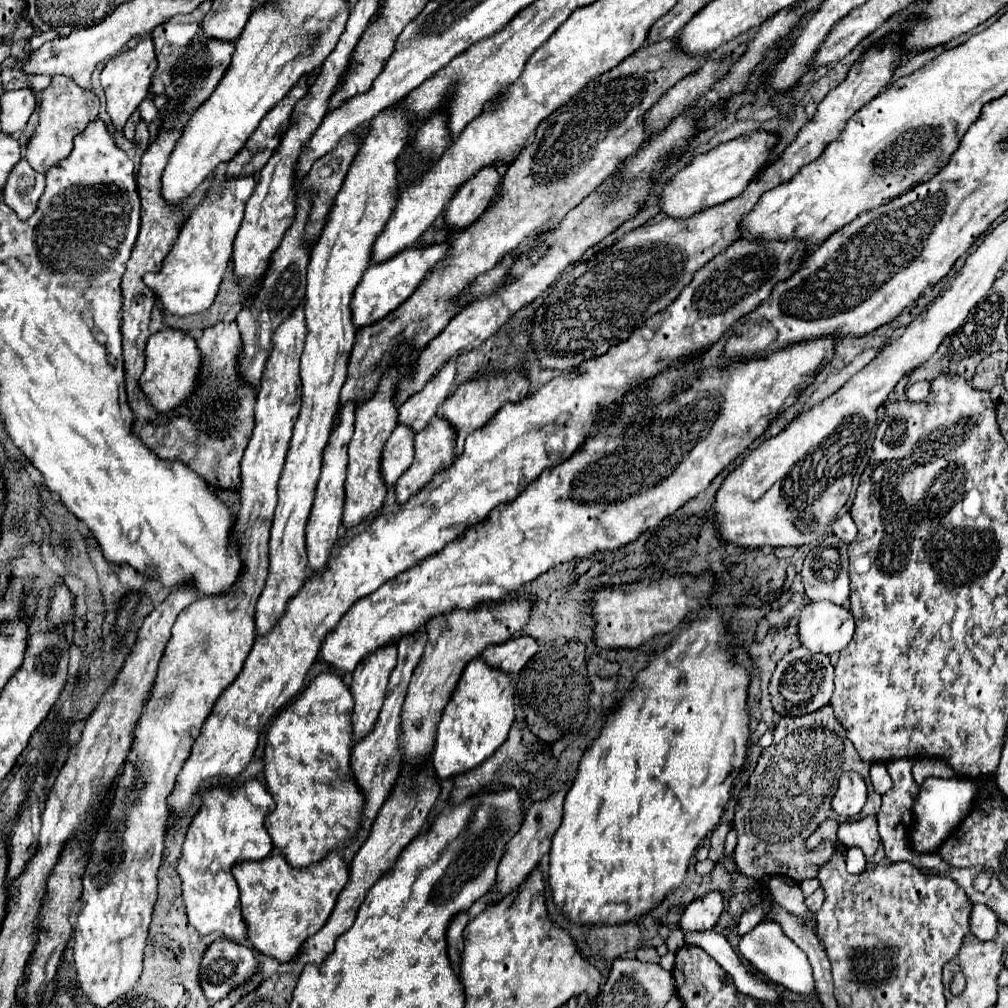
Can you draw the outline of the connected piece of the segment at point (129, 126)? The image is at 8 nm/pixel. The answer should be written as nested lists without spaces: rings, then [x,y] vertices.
[[[135,111],[135,113],[127,119],[127,123],[125,123],[125,127],[123,127],[123,135],[125,135],[127,141],[133,141],[133,137],[135,137],[135,125],[139,123],[139,119],[141,119],[139,111]]]

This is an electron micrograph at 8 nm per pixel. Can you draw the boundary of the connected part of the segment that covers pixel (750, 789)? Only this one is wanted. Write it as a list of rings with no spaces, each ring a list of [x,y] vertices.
[[[829,705],[803,717],[781,717],[773,737],[773,745],[761,753],[753,775],[739,795],[733,819],[737,829],[733,857],[739,873],[749,879],[779,875],[801,883],[815,877],[815,871],[835,853],[831,843],[819,845],[815,851],[807,851],[803,845],[825,819],[833,817],[831,777],[855,771],[869,783],[871,765],[859,759]]]

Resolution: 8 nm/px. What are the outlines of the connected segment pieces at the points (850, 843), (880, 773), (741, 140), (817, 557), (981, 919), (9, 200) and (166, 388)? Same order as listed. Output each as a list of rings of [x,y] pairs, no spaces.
[[[873,815],[841,823],[837,829],[837,837],[845,847],[859,847],[865,853],[865,857],[873,857],[881,843],[877,831],[877,819]]]
[[[875,763],[871,767],[871,783],[873,783],[873,789],[879,793],[879,795],[885,795],[891,787],[893,787],[893,781],[885,769],[883,763]]]
[[[753,131],[749,135],[737,137],[729,143],[723,143],[711,149],[705,155],[697,155],[691,165],[681,169],[663,189],[661,209],[669,217],[689,217],[713,205],[725,203],[745,191],[745,187],[757,177],[761,167],[765,167],[771,149],[779,143],[775,133]]]
[[[835,535],[825,537],[819,545],[815,545],[803,563],[801,569],[801,577],[803,577],[803,585],[805,585],[805,595],[809,597],[809,601],[831,601],[835,605],[845,605],[849,599],[849,557],[847,557],[847,543],[841,541]]]
[[[979,903],[973,905],[973,909],[971,909],[971,933],[979,941],[993,939],[997,933],[997,927],[999,927],[999,921],[987,905],[979,905]]]
[[[21,159],[7,179],[7,185],[3,189],[3,201],[17,213],[19,219],[29,219],[31,213],[35,213],[43,189],[45,175],[39,175],[25,159]]]
[[[161,329],[153,335],[149,335],[147,339],[147,347],[145,347],[145,371],[139,377],[139,387],[145,393],[145,397],[149,399],[149,403],[159,411],[159,413],[167,413],[173,407],[181,405],[193,391],[195,387],[195,377],[201,365],[201,353],[195,345],[195,339],[191,339],[189,335],[185,335],[183,331],[177,329]]]

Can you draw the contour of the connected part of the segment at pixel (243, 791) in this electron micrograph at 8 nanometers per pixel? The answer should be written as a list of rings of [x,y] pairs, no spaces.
[[[249,779],[237,789],[213,787],[203,793],[203,803],[189,823],[177,865],[189,923],[201,935],[219,933],[231,941],[245,939],[247,925],[241,917],[239,889],[231,867],[239,861],[263,859],[271,853],[273,843],[265,829],[265,817],[271,809],[275,809],[275,801],[257,779]]]

